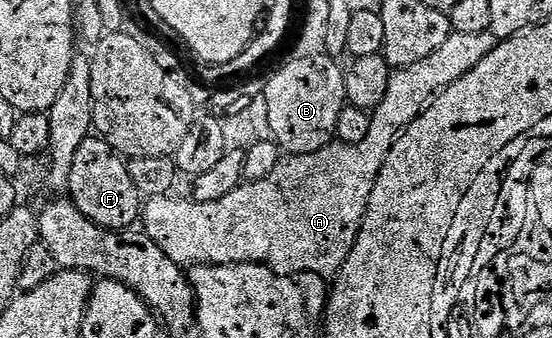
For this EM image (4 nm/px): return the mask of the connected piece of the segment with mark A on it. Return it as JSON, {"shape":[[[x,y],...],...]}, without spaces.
{"shape":[[[491,31],[481,34],[452,32],[445,46],[441,46],[441,50],[433,50],[429,58],[421,58],[421,62],[408,69],[392,71],[385,102],[381,102],[381,106],[371,112],[371,125],[365,142],[332,142],[313,154],[288,155],[280,159],[277,170],[273,170],[269,178],[244,182],[217,202],[196,204],[191,198],[175,200],[171,196],[152,196],[141,208],[142,231],[150,240],[157,242],[157,246],[161,246],[161,250],[165,250],[165,254],[169,254],[173,262],[181,266],[264,264],[266,268],[271,268],[282,276],[296,276],[302,272],[324,278],[338,276],[357,242],[359,231],[363,228],[367,203],[389,150],[393,150],[406,128],[427,109],[428,104],[439,93],[453,86],[453,82],[469,74],[469,70],[473,70],[473,66],[477,66],[481,58],[485,58],[495,49],[496,43],[495,35]]]}

